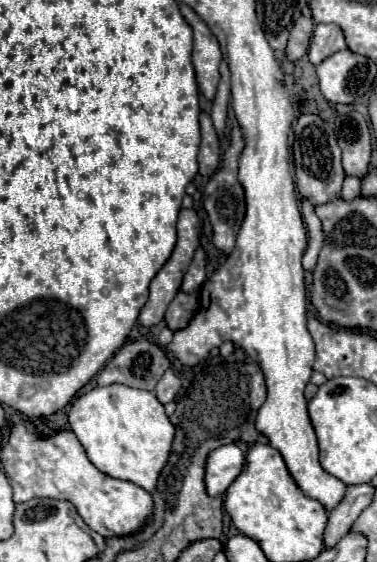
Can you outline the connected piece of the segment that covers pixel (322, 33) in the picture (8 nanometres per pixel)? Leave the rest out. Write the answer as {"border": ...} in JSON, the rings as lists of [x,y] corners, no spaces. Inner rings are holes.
{"border":[[[317,24],[311,44],[309,44],[309,60],[313,64],[321,64],[327,56],[345,50],[347,44],[343,40],[343,32],[337,24]]]}

